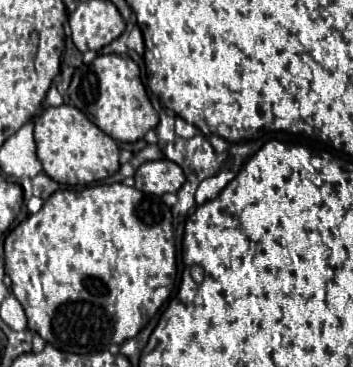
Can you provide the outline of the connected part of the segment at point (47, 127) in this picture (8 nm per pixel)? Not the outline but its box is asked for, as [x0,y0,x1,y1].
[35,106,119,186]

